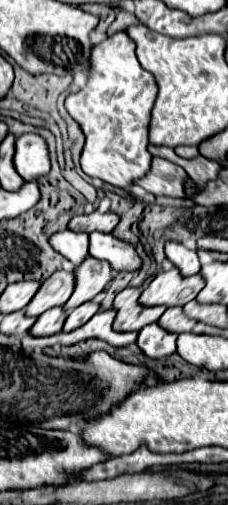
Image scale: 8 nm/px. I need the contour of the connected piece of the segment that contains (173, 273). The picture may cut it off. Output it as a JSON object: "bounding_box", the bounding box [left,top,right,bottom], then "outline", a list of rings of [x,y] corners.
{"bounding_box":[140,268,204,306],"outline":[[[176,268],[160,272],[140,294],[142,306],[184,306],[196,298],[204,288],[204,278],[200,274],[182,276]]]}

